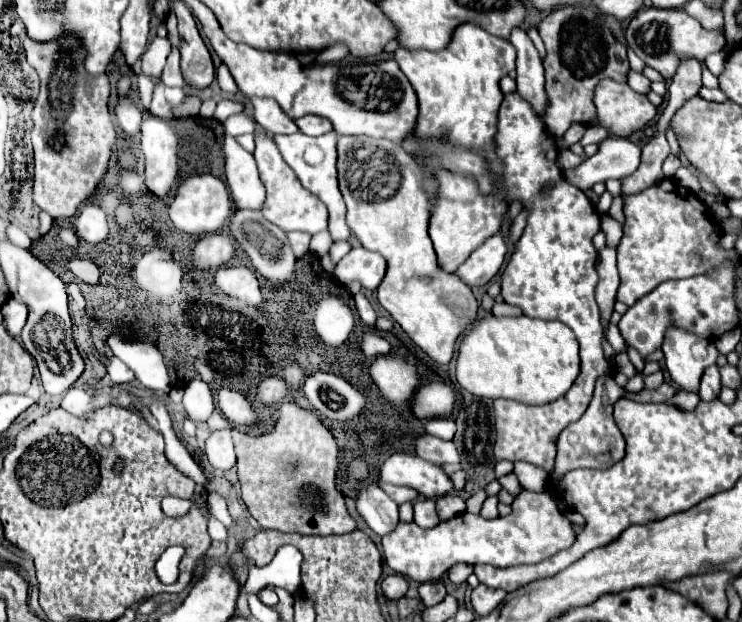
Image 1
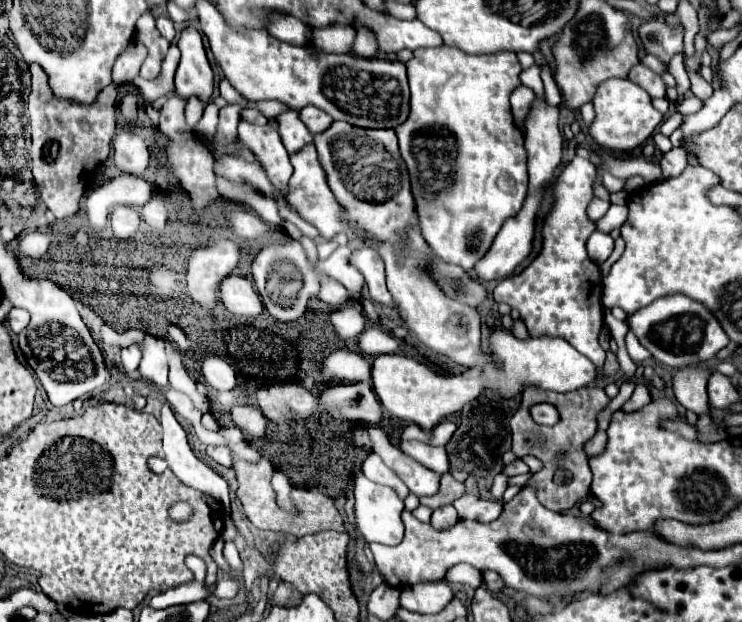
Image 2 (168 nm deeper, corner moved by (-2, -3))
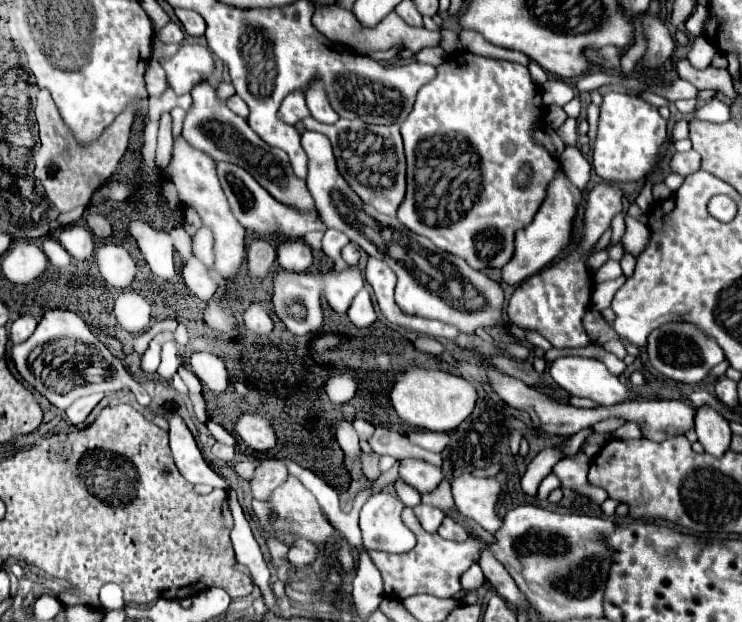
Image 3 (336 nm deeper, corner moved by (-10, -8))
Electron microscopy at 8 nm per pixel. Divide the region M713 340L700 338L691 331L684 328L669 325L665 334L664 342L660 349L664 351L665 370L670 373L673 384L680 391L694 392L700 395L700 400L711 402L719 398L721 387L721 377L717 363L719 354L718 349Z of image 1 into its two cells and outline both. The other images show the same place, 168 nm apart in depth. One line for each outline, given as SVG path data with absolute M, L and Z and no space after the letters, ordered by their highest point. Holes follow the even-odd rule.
M669 325L660 349L664 351L665 370L680 391L697 393L704 371L717 363L719 354L713 340L700 338L684 328Z
M711 365L708 367L704 374L701 376L699 390L697 392L700 395L700 400L705 402L711 402L714 399L719 398L721 387L721 377L718 366Z

